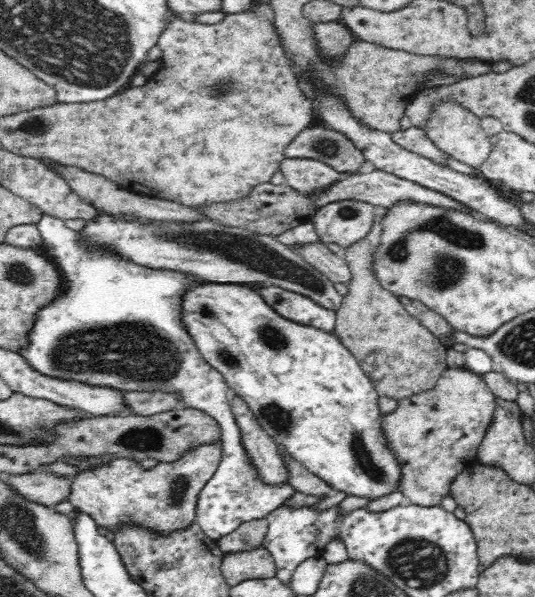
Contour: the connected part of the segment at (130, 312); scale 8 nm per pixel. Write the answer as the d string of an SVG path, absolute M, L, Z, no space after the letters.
M45 214L37 222L37 228L43 236L41 248L59 268L61 276L65 276L65 292L37 312L37 322L29 336L31 346L19 352L31 368L47 376L109 386L121 392L179 392L183 408L203 410L213 416L221 426L223 456L215 476L201 488L195 506L195 520L211 540L219 542L243 522L265 518L283 500L291 498L295 490L289 484L265 486L257 478L241 446L241 430L231 408L233 390L225 376L205 362L195 340L185 330L181 320L183 296L197 282L191 282L181 272L135 266L107 252L89 254L79 246L77 232L69 230L59 218Z

